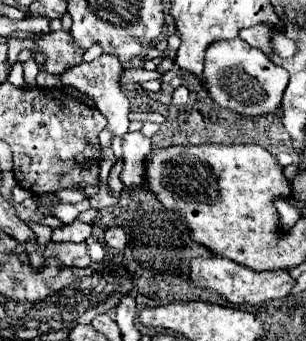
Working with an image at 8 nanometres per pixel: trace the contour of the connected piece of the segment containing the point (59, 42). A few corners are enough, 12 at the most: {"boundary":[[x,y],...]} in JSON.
{"boundary":[[56,31],[36,39],[34,53],[46,57],[44,71],[62,73],[84,63],[72,35]]}

